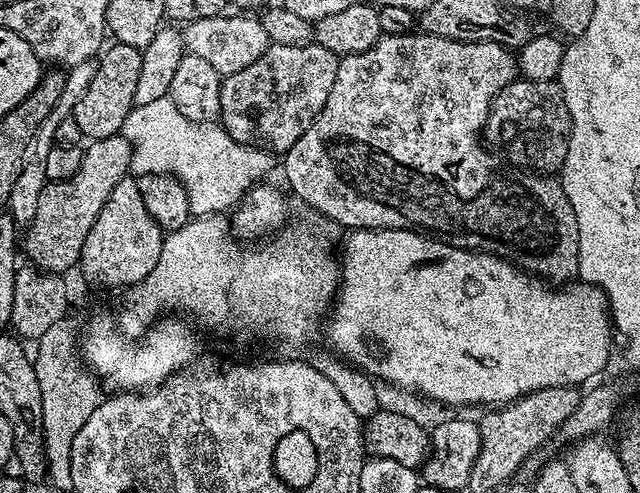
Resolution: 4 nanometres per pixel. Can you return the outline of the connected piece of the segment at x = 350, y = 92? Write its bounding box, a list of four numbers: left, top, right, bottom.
[284,34,579,286]

